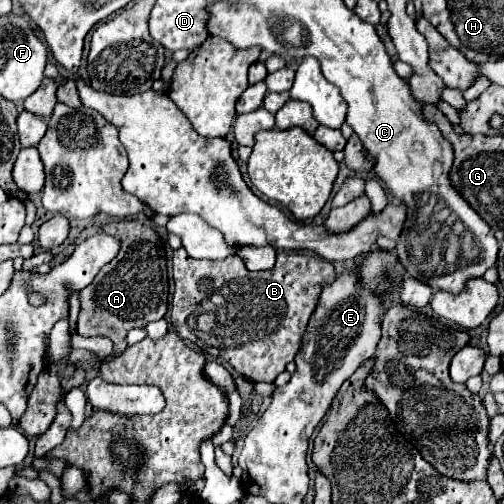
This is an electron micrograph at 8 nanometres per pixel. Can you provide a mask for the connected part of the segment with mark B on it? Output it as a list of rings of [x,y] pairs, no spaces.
[[[176,249],[172,263],[176,289],[172,297],[170,319],[178,335],[198,345],[204,353],[224,359],[254,383],[272,383],[286,369],[286,365],[294,361],[322,289],[336,279],[336,271],[330,261],[297,252],[278,253],[276,265],[270,271],[248,271],[238,255],[230,255],[222,261],[192,259],[186,249]]]

